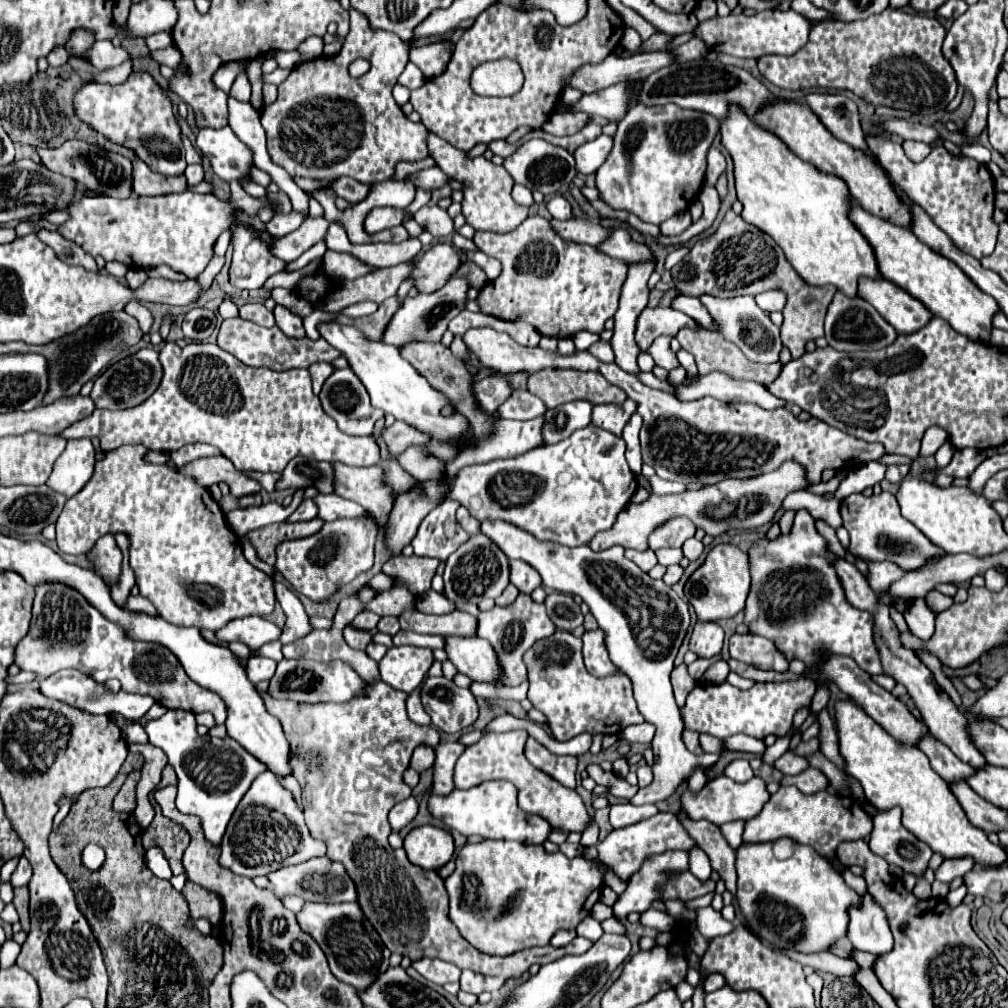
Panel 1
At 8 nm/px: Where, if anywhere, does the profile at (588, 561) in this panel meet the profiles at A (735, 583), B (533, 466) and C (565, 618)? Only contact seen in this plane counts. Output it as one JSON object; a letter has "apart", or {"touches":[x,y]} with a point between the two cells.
{"A":{"touches":[687,601]},"B":{"touches":[533,534]},"C":{"touches":[560,592]}}

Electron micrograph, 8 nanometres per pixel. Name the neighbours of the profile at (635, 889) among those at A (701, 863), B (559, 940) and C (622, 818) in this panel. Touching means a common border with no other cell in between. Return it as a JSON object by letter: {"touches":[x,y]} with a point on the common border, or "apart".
{"A":{"touches":[687,860]},"B":"apart","C":"apart"}

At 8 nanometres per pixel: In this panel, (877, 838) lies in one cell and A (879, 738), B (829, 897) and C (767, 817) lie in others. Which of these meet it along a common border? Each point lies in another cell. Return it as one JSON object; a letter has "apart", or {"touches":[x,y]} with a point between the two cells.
{"A":{"touches":[906,828]},"B":"apart","C":{"touches":[872,825]}}

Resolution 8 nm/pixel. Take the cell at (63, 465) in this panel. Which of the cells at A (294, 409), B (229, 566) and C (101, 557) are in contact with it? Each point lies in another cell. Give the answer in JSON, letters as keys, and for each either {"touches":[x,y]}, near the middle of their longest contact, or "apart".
{"A":{"touches":[79,438]},"B":{"touches":[86,483]},"C":"apart"}

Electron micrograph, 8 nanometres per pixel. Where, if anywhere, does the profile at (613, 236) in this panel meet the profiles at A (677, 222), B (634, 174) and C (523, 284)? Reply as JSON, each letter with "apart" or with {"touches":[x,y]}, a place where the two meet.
{"A":"apart","B":"apart","C":{"touches":[611,256]}}

